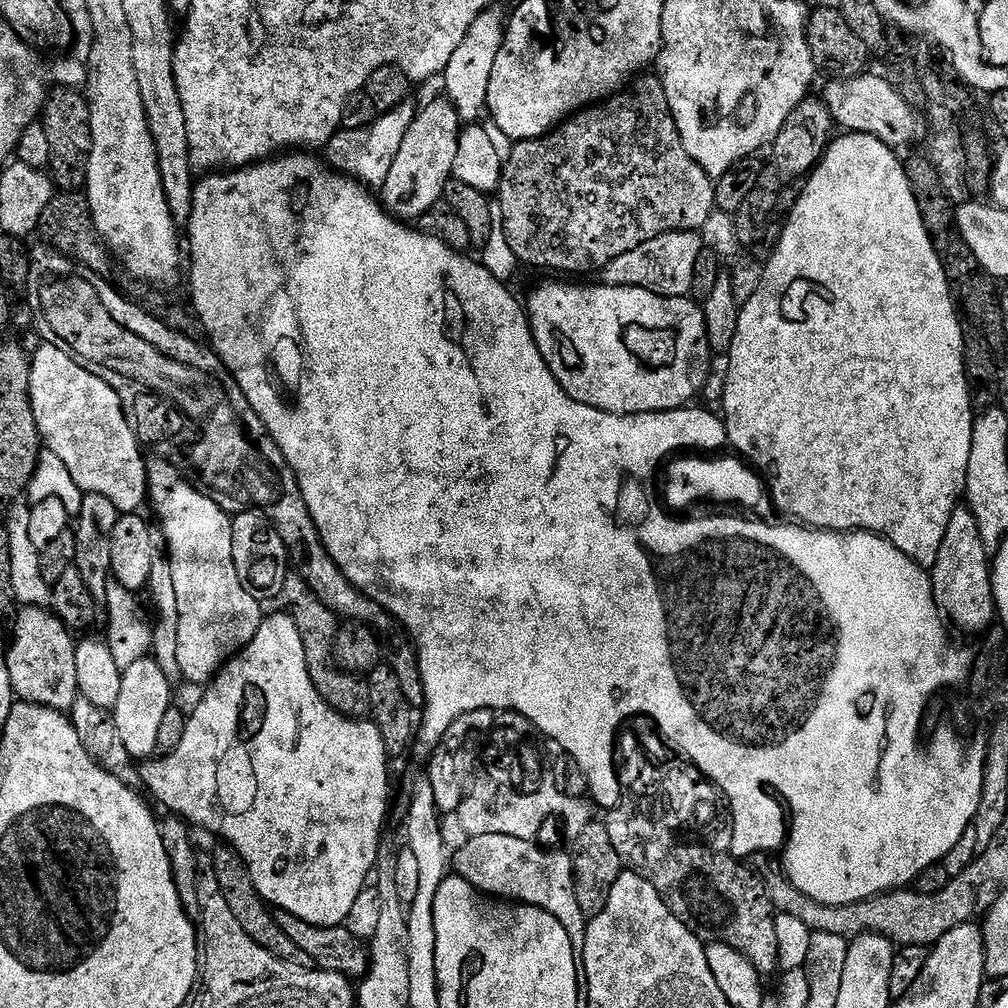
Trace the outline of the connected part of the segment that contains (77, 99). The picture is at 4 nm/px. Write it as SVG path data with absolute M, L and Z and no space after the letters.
M53 87L42 109L42 123L50 141L51 162L48 170L55 189L60 192L81 191L89 172L89 152L92 149L90 110L83 91L74 88Z

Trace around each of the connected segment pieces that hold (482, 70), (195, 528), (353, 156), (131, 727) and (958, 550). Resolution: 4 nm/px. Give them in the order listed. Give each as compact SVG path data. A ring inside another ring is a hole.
M493 6L487 12L474 22L474 26L470 26L470 30L466 34L466 38L462 38L462 46L458 46L458 50L454 50L454 55L450 57L450 62L442 73L442 81L444 80L444 88L447 99L458 110L461 121L476 122L481 119L480 115L485 115L488 106L488 91L490 90L490 74L494 70L494 62L498 59L498 50L502 50L502 42L504 41L504 29L506 27L505 13L500 13L499 7Z
M153 459L148 464L148 500L150 508L156 511L159 528L164 531L166 555L174 574L174 590L178 597L178 666L180 676L192 684L204 686L212 677L258 634L260 623L266 615L261 601L251 596L236 569L236 541L234 520L224 513L219 499L205 494L199 487L183 480L181 469L175 468L167 460Z
M405 102L392 111L377 115L373 124L365 128L341 127L326 146L327 163L337 172L359 180L369 189L383 189L386 178L390 175L390 166L394 166L394 158L398 158L398 149L402 147L406 130L410 130L410 122L414 122L417 111L417 105Z
M152 658L140 660L122 672L122 691L118 693L118 702L112 717L126 750L130 750L133 760L137 762L157 755L158 729L162 717L166 715L166 710L174 706L172 684L173 681L162 670L162 666L158 666Z
M958 506L954 514L950 514L946 538L942 538L938 562L934 562L930 575L932 597L949 625L957 624L964 632L980 632L979 634L987 633L993 627L998 613L992 593L990 553L986 546L982 546L982 530L978 530L978 522L968 507Z

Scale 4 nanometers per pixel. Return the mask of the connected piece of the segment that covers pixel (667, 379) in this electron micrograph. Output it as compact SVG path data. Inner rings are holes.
M603 282L583 288L580 284L540 284L526 299L528 324L546 366L562 390L586 406L619 416L643 412L673 412L693 403L712 372L714 353L704 321L704 309L688 296L655 296L650 290L610 286Z

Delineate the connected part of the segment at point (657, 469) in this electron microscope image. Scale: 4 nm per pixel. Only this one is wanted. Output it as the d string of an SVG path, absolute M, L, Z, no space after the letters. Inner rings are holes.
M670 446L664 452L664 456L656 459L656 465L650 466L650 502L656 504L656 512L661 512L664 520L672 520L672 525L702 526L704 520L708 519L709 513L698 510L698 502L712 500L726 504L738 504L746 508L758 507L763 498L766 498L766 488L763 481L740 461L734 458L718 458L714 456L705 458L701 456L701 448L698 446Z

